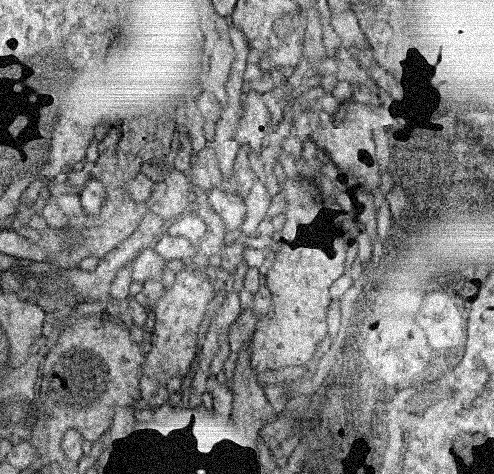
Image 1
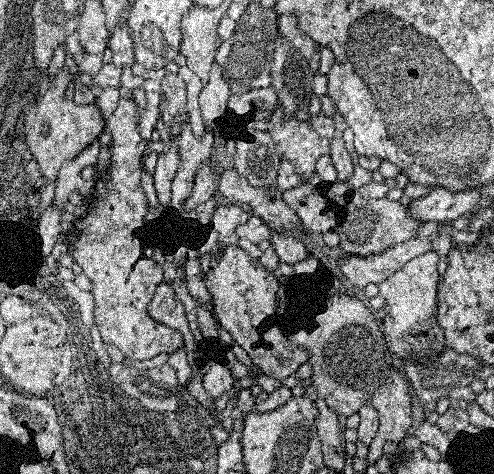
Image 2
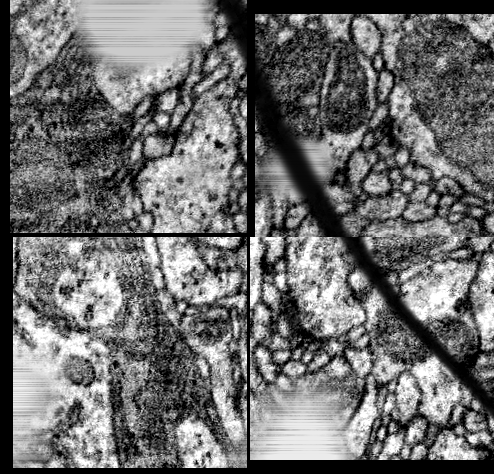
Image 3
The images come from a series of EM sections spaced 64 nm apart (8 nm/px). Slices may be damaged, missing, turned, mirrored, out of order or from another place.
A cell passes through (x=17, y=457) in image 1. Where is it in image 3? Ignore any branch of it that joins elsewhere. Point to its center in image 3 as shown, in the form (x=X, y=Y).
(x=476, y=423)

